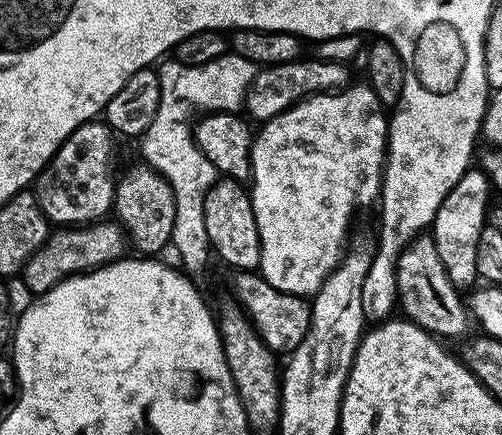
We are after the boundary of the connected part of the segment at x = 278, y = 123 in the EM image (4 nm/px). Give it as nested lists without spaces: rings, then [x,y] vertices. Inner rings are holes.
[[[366,83],[346,87],[333,93],[312,93],[311,96],[296,101],[285,111],[281,111],[273,119],[262,122],[254,134],[251,149],[251,180],[249,192],[251,195],[251,206],[253,207],[253,219],[257,219],[257,235],[261,239],[261,259],[259,260],[258,272],[277,291],[285,291],[289,295],[310,298],[318,290],[321,279],[328,277],[336,269],[339,262],[345,256],[347,245],[347,232],[351,229],[351,220],[355,217],[358,209],[366,205],[374,206],[380,200],[383,188],[383,166],[387,163],[387,127],[389,124],[388,114],[385,107],[377,99],[377,95]]]

